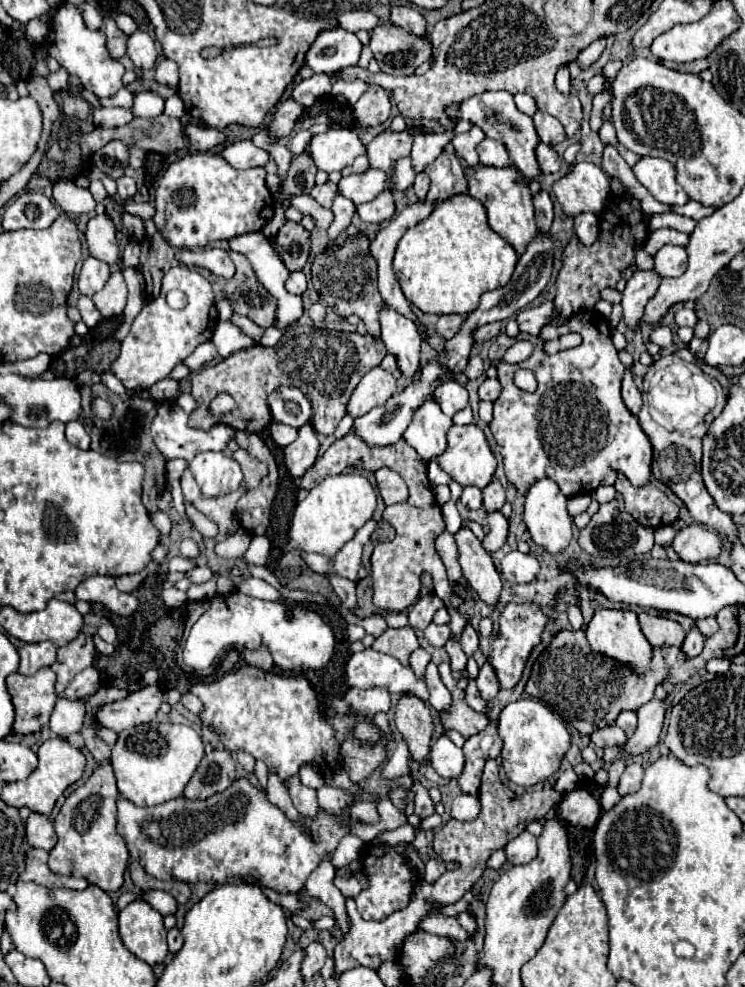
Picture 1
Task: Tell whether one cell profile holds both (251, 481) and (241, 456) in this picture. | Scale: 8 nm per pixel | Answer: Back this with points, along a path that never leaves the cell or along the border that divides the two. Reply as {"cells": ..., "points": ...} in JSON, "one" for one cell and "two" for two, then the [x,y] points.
{"cells":"one","points":[[246,469]]}

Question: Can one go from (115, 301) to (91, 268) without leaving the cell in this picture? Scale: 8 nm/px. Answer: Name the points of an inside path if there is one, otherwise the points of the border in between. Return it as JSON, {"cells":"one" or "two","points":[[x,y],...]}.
{"cells":"two","points":[[92,298],[94,293],[104,288],[114,269]]}

